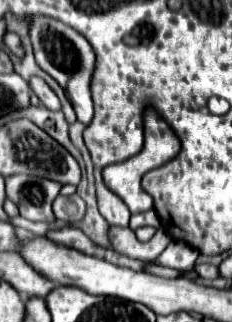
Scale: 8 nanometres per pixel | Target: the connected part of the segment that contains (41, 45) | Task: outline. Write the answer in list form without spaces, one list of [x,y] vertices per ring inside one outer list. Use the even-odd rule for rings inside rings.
[[[32,16],[28,24],[28,34],[34,46],[34,56],[38,66],[48,72],[68,94],[68,100],[72,102],[76,116],[82,124],[90,124],[94,116],[94,106],[92,106],[92,96],[90,96],[90,80],[94,72],[94,50],[88,44],[88,40],[76,32],[74,28],[52,20],[48,16]]]

